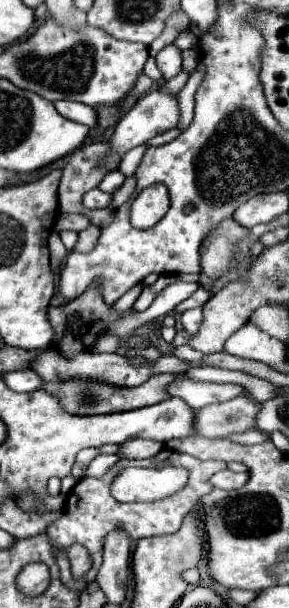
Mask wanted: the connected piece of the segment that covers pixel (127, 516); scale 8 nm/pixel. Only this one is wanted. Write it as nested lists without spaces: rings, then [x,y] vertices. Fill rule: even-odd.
[[[161,450],[157,456],[153,458],[147,458],[147,460],[121,460],[117,462],[103,478],[81,478],[75,488],[71,490],[71,494],[67,494],[67,502],[65,502],[65,508],[63,508],[63,514],[51,522],[45,530],[45,534],[49,536],[51,540],[51,546],[55,550],[55,560],[57,560],[57,566],[61,570],[61,580],[63,584],[67,584],[67,588],[71,588],[73,592],[81,592],[83,590],[83,580],[75,582],[71,578],[71,570],[69,570],[69,560],[67,560],[67,554],[65,554],[65,548],[69,548],[71,544],[79,542],[83,544],[91,558],[93,558],[93,568],[85,574],[85,582],[93,582],[95,576],[97,576],[97,570],[101,566],[101,556],[103,556],[103,544],[105,544],[105,536],[113,530],[123,530],[129,534],[129,538],[133,542],[145,538],[145,536],[163,536],[163,534],[173,534],[181,528],[181,522],[183,518],[193,510],[195,506],[195,500],[205,496],[207,492],[211,492],[211,484],[209,484],[209,478],[223,470],[227,464],[225,462],[203,462],[199,458],[193,458],[189,454],[179,454],[179,452],[173,452],[173,450]],[[129,466],[147,466],[147,468],[163,468],[163,466],[177,466],[177,468],[187,468],[189,470],[189,482],[183,490],[179,490],[177,494],[165,498],[165,500],[159,500],[159,502],[151,502],[151,504],[121,504],[117,502],[113,496],[111,496],[111,480],[115,476],[111,474],[119,474],[123,468],[129,468]]]

